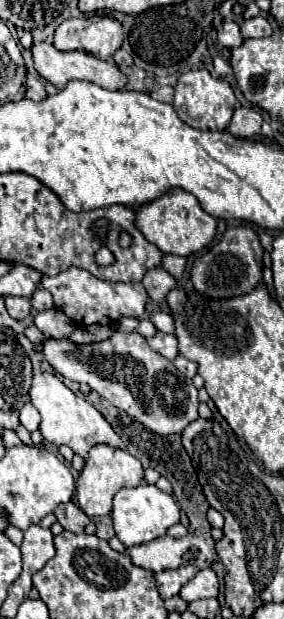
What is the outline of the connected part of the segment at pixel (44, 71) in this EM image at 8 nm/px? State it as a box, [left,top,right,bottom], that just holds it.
[31,41,125,91]

